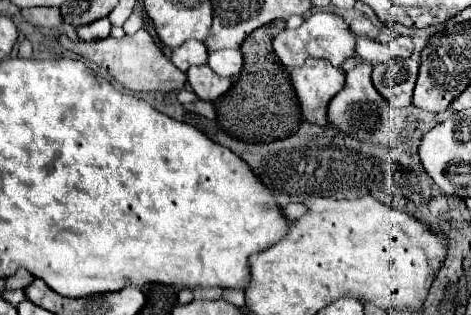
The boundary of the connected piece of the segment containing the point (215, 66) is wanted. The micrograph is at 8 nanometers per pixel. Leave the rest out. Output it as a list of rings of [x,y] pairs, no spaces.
[[[219,49],[209,53],[211,69],[221,77],[233,77],[243,67],[243,57],[239,49]]]

